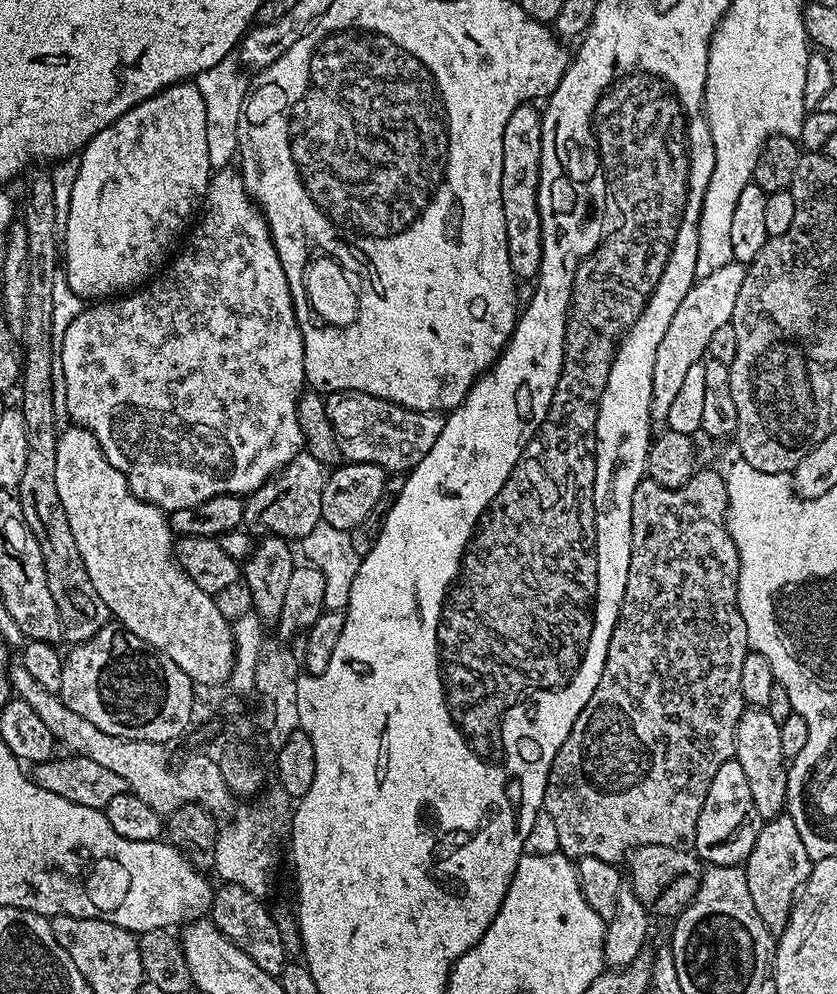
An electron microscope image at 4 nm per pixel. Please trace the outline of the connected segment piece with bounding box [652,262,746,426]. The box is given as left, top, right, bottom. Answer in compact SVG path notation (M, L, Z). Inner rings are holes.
M735 262L722 266L722 270L714 270L714 274L699 277L686 294L686 298L682 298L669 329L666 330L666 334L662 334L658 354L654 354L653 425L667 425L670 406L681 392L682 381L686 379L690 366L701 363L705 359L712 335L722 326L732 322L734 302L738 302L738 290L742 290L742 278L745 271L745 265Z

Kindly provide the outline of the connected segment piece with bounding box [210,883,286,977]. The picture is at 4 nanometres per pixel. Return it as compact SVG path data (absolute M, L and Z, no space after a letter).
M221 883L212 893L210 919L238 950L242 950L242 954L246 954L246 958L250 958L250 962L254 962L254 966L258 966L258 970L279 977L286 963L282 939L273 913L264 903L261 897L250 894L250 890L242 890L242 886Z

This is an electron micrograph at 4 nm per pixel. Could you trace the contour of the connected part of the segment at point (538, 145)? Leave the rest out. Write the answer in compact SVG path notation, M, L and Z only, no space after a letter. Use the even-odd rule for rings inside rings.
M531 103L520 104L504 131L502 150L502 210L506 213L506 250L510 250L510 266L521 281L535 281L542 266L542 222L536 206L536 191L540 181L540 151L542 150L542 112Z

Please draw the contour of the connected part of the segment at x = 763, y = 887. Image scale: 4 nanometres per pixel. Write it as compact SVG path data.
M781 814L761 823L758 840L754 842L754 850L750 850L743 869L750 886L750 898L754 898L754 910L758 910L758 918L762 918L769 934L778 934L786 926L792 905L812 873L813 863L810 854L806 854L798 826L794 826L794 818Z

